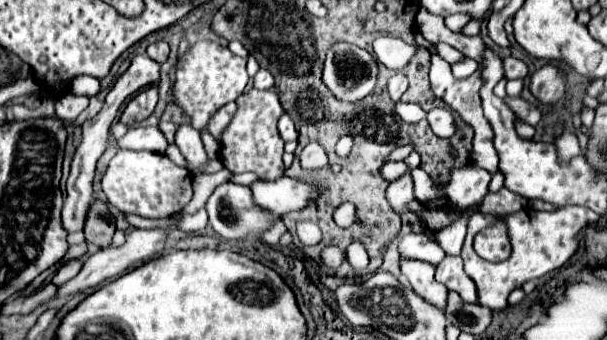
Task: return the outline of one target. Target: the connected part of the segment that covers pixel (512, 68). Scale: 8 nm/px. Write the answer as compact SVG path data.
M509 56L503 60L504 76L507 80L513 80L513 78L525 78L529 72L527 72L527 64L519 58Z

